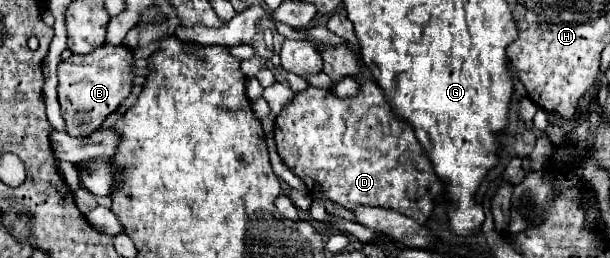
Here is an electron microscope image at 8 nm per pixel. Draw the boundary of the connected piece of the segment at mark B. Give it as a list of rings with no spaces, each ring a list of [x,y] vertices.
[[[103,44],[89,54],[71,54],[59,64],[57,96],[61,116],[69,136],[87,138],[101,128],[105,118],[115,112],[133,88],[133,50],[125,44]]]

